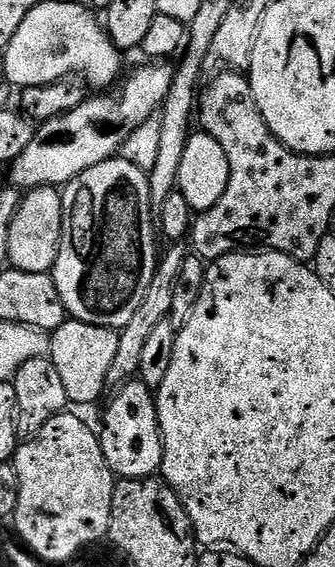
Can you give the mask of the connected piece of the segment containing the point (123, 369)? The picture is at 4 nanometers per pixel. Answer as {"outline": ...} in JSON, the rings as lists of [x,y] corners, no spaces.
{"outline":[[[170,244],[161,251],[158,266],[152,276],[152,284],[148,284],[148,292],[144,292],[144,300],[140,300],[140,308],[136,308],[132,320],[128,320],[128,324],[118,331],[116,356],[112,359],[112,368],[108,368],[107,387],[125,386],[127,382],[137,375],[140,368],[140,356],[142,355],[144,344],[148,341],[148,336],[156,329],[156,324],[165,322],[170,317],[172,295],[176,289],[176,279],[180,276],[180,268],[184,268],[184,260],[187,256],[187,247],[182,244]]]}

